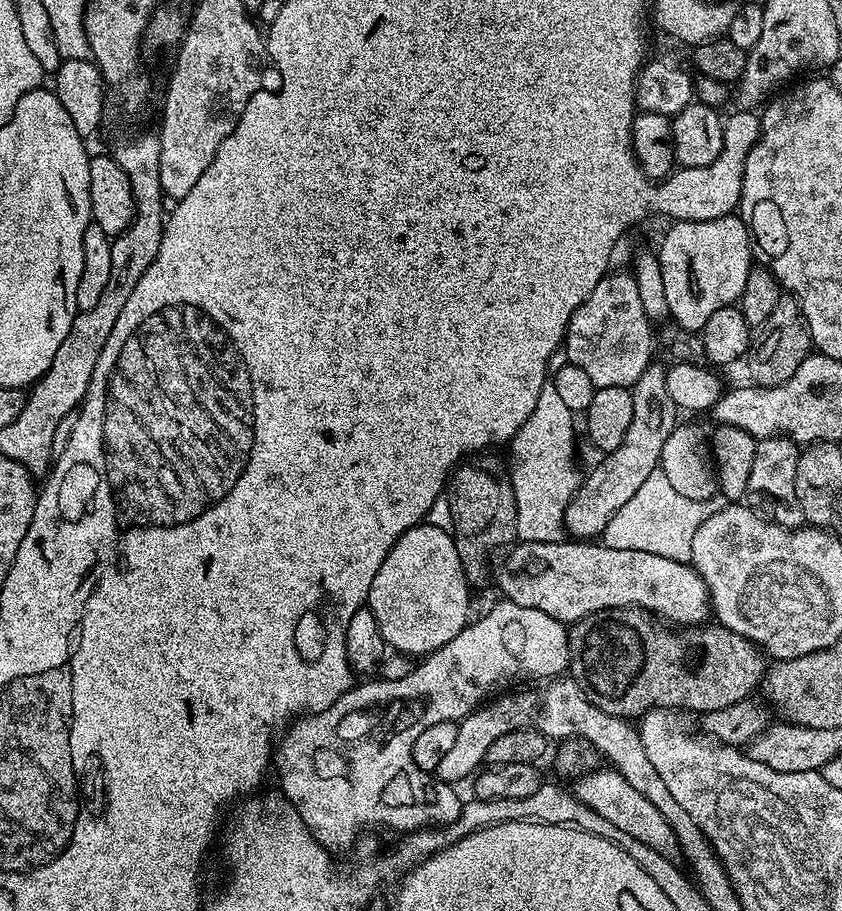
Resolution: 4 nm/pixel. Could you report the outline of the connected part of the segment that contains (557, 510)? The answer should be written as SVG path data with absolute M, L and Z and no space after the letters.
M545 382L530 418L522 422L510 441L510 483L516 499L516 535L520 540L558 540L565 531L564 511L579 490L582 479L582 472L576 469L576 460L572 457L576 452L572 445L576 440L572 433L572 419L572 409L562 402L552 383Z

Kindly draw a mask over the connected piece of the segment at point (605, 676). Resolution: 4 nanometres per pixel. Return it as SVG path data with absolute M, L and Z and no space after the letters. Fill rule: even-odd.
M607 608L606 610L598 610L594 614L576 621L575 624L568 628L568 645L570 646L568 672L572 679L578 682L578 686L582 686L586 698L590 702L594 702L594 706L598 706L598 710L606 710L606 714L611 716L639 718L652 708L671 708L673 710L689 708L690 711L697 712L697 714L722 710L749 699L753 695L752 690L761 685L766 675L765 653L757 648L755 644L751 644L746 638L742 638L742 634L724 627L719 622L708 622L703 626L684 626L679 630L673 630L671 627L661 623L651 612L645 612L643 608Z

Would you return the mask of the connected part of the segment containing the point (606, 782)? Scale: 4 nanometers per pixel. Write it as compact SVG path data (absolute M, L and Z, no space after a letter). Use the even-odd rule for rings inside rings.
M614 770L607 771L588 772L585 776L578 777L576 785L571 785L570 788L572 795L586 806L590 806L594 814L602 814L602 818L618 826L618 830L630 834L630 838L638 838L638 842L650 846L650 850L658 850L658 854L675 857L678 849L670 822L666 822L666 818L662 818L662 813L646 798L646 794L638 794L638 790L634 790L634 786L630 786L630 782L622 778L622 774Z

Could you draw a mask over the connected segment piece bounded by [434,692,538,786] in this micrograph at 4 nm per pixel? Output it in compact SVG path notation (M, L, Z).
M508 692L505 696L497 695L475 708L470 715L459 721L458 738L454 746L438 762L434 773L437 780L445 780L447 784L460 786L464 779L475 777L478 769L484 764L486 750L502 734L510 734L510 730L522 730L533 727L538 716L538 696L532 692Z

